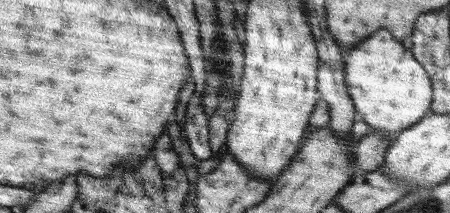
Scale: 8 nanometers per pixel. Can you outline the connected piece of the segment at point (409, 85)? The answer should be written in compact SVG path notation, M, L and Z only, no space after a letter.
M379 29L373 35L366 37L355 49L350 49L344 55L344 76L349 95L353 100L356 113L363 117L371 129L391 134L397 137L400 131L411 127L421 118L430 113L432 102L432 81L429 79L425 68L417 62L412 51L409 51L391 37L387 29Z

